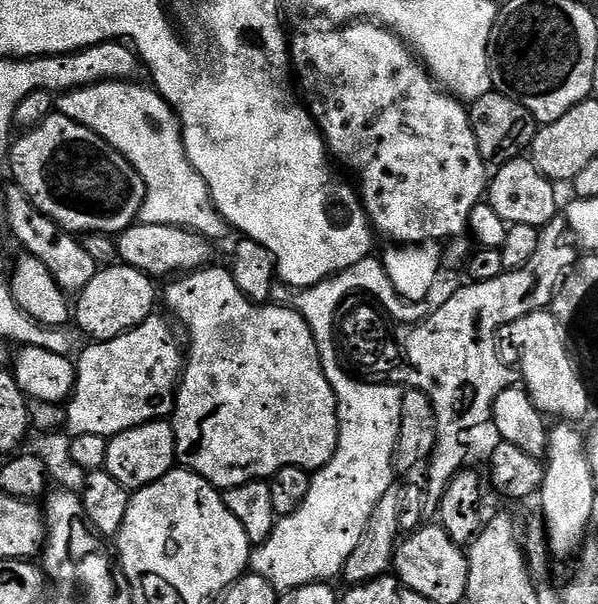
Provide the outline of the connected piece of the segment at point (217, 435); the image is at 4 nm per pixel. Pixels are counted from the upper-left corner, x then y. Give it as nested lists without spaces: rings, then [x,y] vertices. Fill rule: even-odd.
[[[202,267],[194,269],[192,273],[178,276],[170,280],[166,289],[163,289],[163,305],[170,309],[179,320],[185,324],[185,329],[189,332],[189,337],[193,340],[193,346],[183,361],[183,372],[177,387],[173,411],[171,414],[171,424],[175,431],[175,447],[177,448],[177,461],[186,469],[193,473],[198,473],[203,479],[207,479],[222,491],[231,487],[239,487],[243,483],[252,481],[264,481],[272,479],[283,467],[299,467],[316,471],[326,465],[335,455],[337,446],[337,436],[339,435],[339,419],[337,418],[337,400],[335,391],[323,371],[323,363],[319,355],[319,347],[315,343],[315,335],[303,319],[303,315],[296,309],[285,303],[265,303],[258,304],[256,301],[249,301],[239,287],[235,287],[235,279],[228,268],[213,269],[214,267]]]

